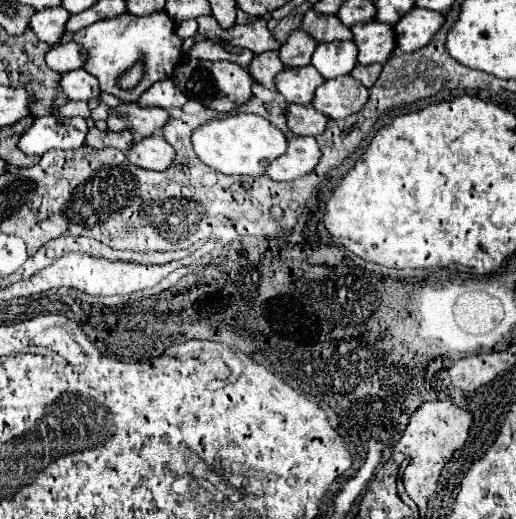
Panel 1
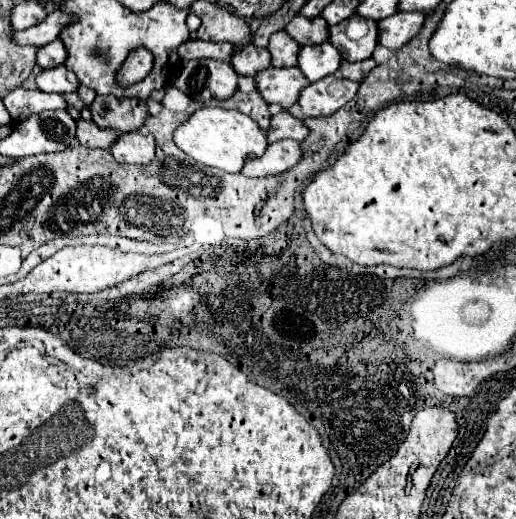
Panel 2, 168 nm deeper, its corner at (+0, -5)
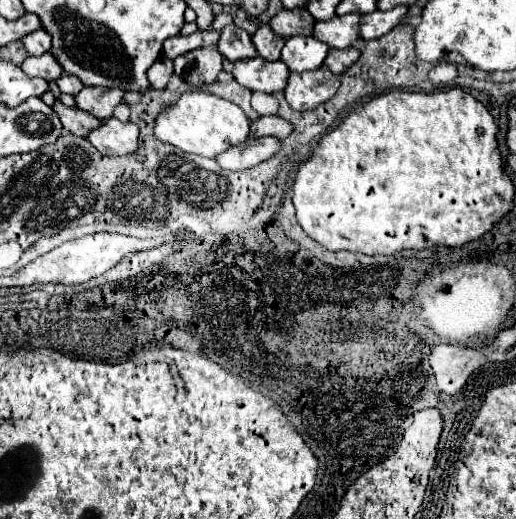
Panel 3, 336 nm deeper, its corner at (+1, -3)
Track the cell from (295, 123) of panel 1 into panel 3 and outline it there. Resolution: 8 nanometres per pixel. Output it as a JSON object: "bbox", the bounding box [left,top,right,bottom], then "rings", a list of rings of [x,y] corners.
{"bbox":[251,115,291,139],"rings":[[[271,115],[271,117],[259,117],[257,121],[251,121],[251,137],[263,137],[263,135],[273,135],[279,139],[285,139],[291,133],[289,121]]]}

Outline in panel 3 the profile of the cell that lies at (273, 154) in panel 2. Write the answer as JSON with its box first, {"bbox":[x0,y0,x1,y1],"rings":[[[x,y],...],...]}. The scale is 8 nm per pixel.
{"bbox":[215,137,279,171],"rings":[[[257,137],[243,141],[243,145],[235,145],[235,149],[227,149],[227,153],[219,153],[215,161],[221,165],[221,169],[241,171],[259,165],[277,151],[279,151],[277,137]]]}

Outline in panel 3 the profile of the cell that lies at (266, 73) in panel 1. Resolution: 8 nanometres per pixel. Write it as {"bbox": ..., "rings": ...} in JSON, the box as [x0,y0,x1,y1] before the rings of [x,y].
{"bbox":[217,25,257,63],"rings":[[[225,25],[219,37],[219,45],[217,45],[219,53],[223,57],[227,57],[231,63],[239,61],[239,59],[251,59],[257,55],[251,37],[247,35],[247,31],[243,31],[237,25]]]}

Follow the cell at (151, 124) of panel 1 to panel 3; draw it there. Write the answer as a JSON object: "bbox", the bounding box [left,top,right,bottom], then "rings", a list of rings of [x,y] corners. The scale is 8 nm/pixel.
{"bbox":[75,87,123,119],"rings":[[[83,87],[75,95],[79,109],[95,115],[97,119],[107,119],[113,115],[115,105],[123,101],[121,89],[103,89],[103,87]]]}

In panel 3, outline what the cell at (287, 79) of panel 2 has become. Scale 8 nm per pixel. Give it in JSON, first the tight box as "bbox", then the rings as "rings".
{"bbox":[231,55,289,93],"rings":[[[257,55],[253,59],[235,61],[231,75],[239,85],[251,91],[275,93],[285,89],[289,69],[283,65],[283,61],[263,61],[263,57]]]}

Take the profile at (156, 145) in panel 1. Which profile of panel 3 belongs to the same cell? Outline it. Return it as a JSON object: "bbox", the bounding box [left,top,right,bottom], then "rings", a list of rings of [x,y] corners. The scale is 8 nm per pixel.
{"bbox":[87,117,139,155],"rings":[[[109,117],[87,135],[87,141],[103,155],[129,155],[137,149],[137,137],[139,127],[135,123]]]}

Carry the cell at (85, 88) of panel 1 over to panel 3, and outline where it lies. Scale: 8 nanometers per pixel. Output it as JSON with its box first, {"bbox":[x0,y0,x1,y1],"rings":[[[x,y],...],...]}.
{"bbox":[21,53,63,81],"rings":[[[51,53],[47,55],[39,55],[39,57],[27,57],[21,63],[21,69],[25,75],[29,77],[41,77],[45,81],[55,81],[57,77],[61,77],[63,69],[61,65],[55,61],[55,57],[51,57]]]}

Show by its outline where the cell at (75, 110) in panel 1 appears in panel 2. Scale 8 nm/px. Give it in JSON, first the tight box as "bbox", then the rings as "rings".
{"bbox":[4,89,68,121],"rings":[[[14,89],[4,97],[4,105],[8,107],[14,121],[28,119],[32,113],[40,111],[54,111],[54,109],[68,109],[68,103],[62,95],[44,93],[44,91],[30,91],[30,89]]]}

